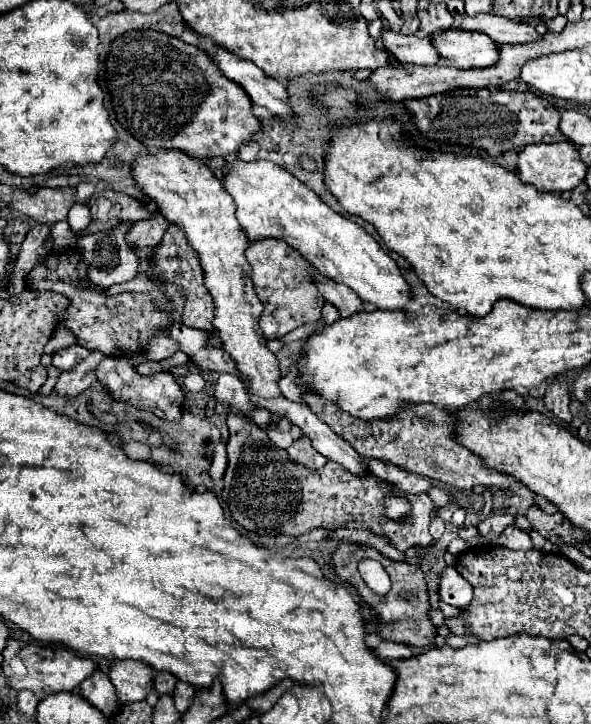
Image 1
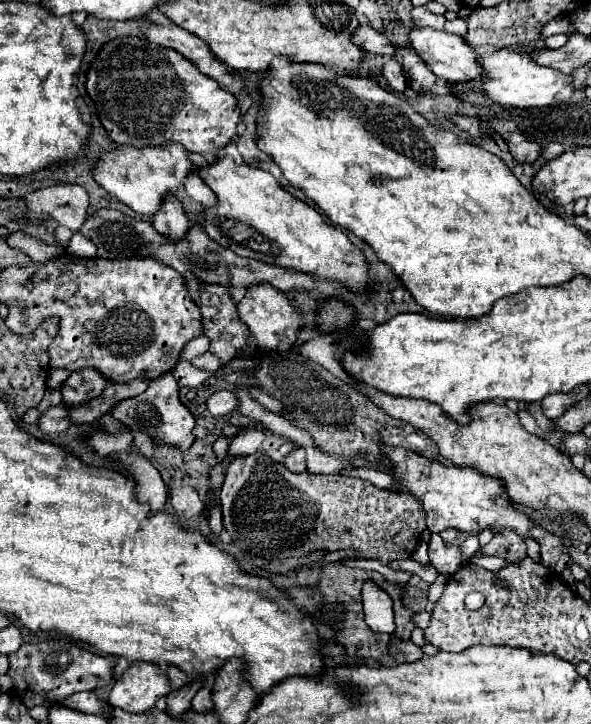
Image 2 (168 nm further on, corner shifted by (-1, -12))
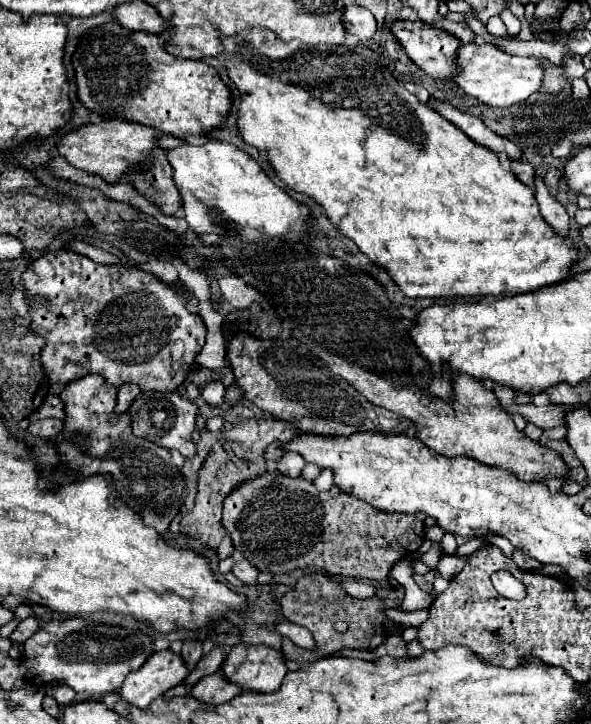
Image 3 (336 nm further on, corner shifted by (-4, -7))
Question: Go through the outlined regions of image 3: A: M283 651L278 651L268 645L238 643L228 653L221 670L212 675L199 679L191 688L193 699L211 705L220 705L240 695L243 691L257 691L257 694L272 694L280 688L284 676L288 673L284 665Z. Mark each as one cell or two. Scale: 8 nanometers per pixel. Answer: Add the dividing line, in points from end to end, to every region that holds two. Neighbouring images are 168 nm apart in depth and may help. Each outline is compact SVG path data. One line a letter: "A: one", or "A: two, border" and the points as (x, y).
A: two, border (221, 670), (220, 672), (241, 690)

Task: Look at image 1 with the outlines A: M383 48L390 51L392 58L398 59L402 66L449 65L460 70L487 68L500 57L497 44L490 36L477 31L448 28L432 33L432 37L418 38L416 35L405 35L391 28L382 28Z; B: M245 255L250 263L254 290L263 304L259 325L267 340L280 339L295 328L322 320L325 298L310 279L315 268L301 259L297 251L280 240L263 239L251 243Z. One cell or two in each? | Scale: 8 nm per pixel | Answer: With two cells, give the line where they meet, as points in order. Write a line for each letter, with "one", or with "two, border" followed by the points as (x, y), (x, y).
A: two, border (430, 38), (431, 45), (447, 64)
B: one

